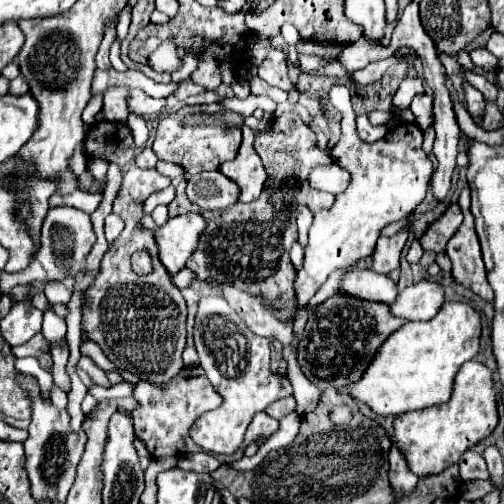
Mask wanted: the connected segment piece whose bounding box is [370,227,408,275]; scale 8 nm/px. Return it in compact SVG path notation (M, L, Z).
M408 227L390 239L378 239L376 251L372 255L372 271L388 275L390 271L400 267L400 253L408 237Z

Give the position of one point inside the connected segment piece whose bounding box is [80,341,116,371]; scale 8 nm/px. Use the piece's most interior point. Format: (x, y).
(89, 348)

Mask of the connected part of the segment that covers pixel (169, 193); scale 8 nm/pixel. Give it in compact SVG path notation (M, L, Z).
M172 185L166 187L166 189L162 189L162 191L152 193L152 195L144 201L144 211L146 211L146 215L152 213L154 207L158 207L158 205L168 205L168 203L174 199L174 193L176 193L176 191L174 191Z

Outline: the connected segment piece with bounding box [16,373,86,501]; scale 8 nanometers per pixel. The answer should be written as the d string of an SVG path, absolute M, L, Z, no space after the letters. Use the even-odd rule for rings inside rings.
M20 373L16 383L30 395L32 401L32 423L28 427L28 439L24 441L26 449L26 469L28 477L32 483L32 497L36 501L48 497L48 499L58 499L66 501L66 495L70 487L74 485L76 477L76 465L84 453L84 433L74 433L70 429L70 413L68 409L56 409L50 401L42 399L40 385L36 377Z

